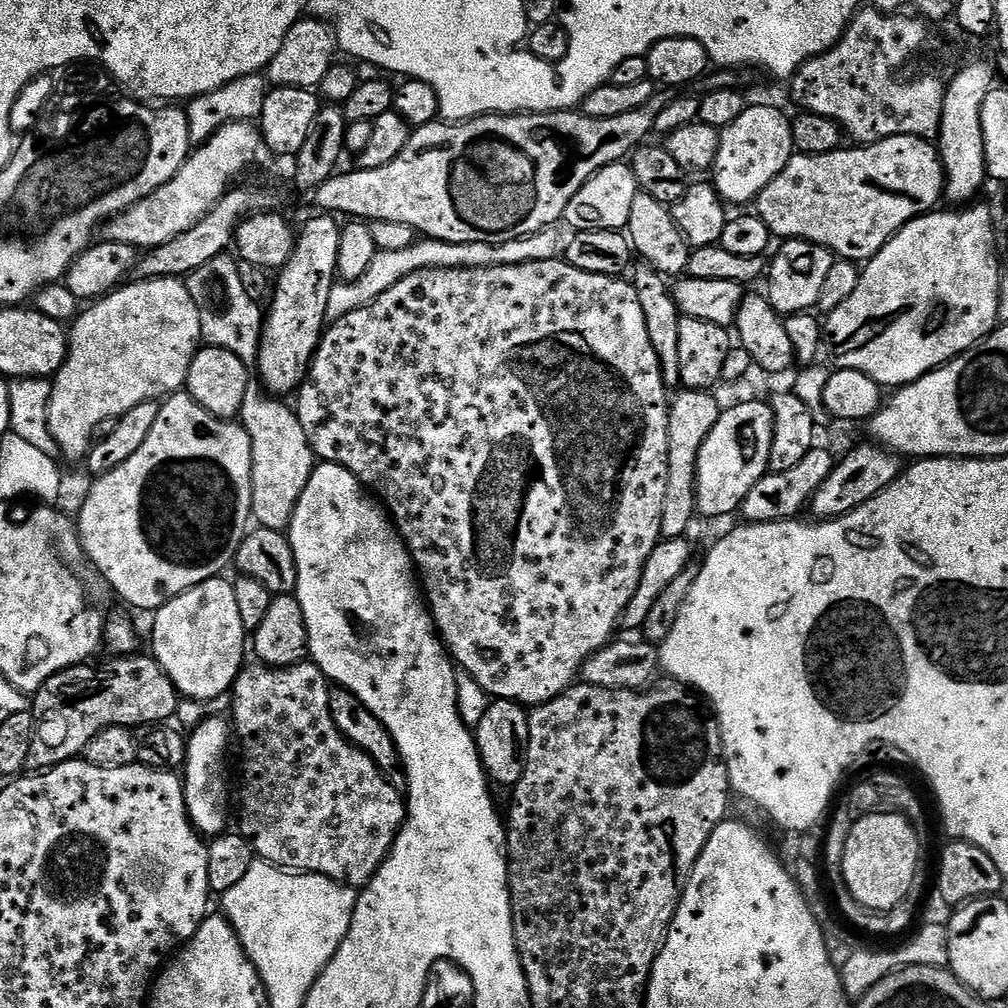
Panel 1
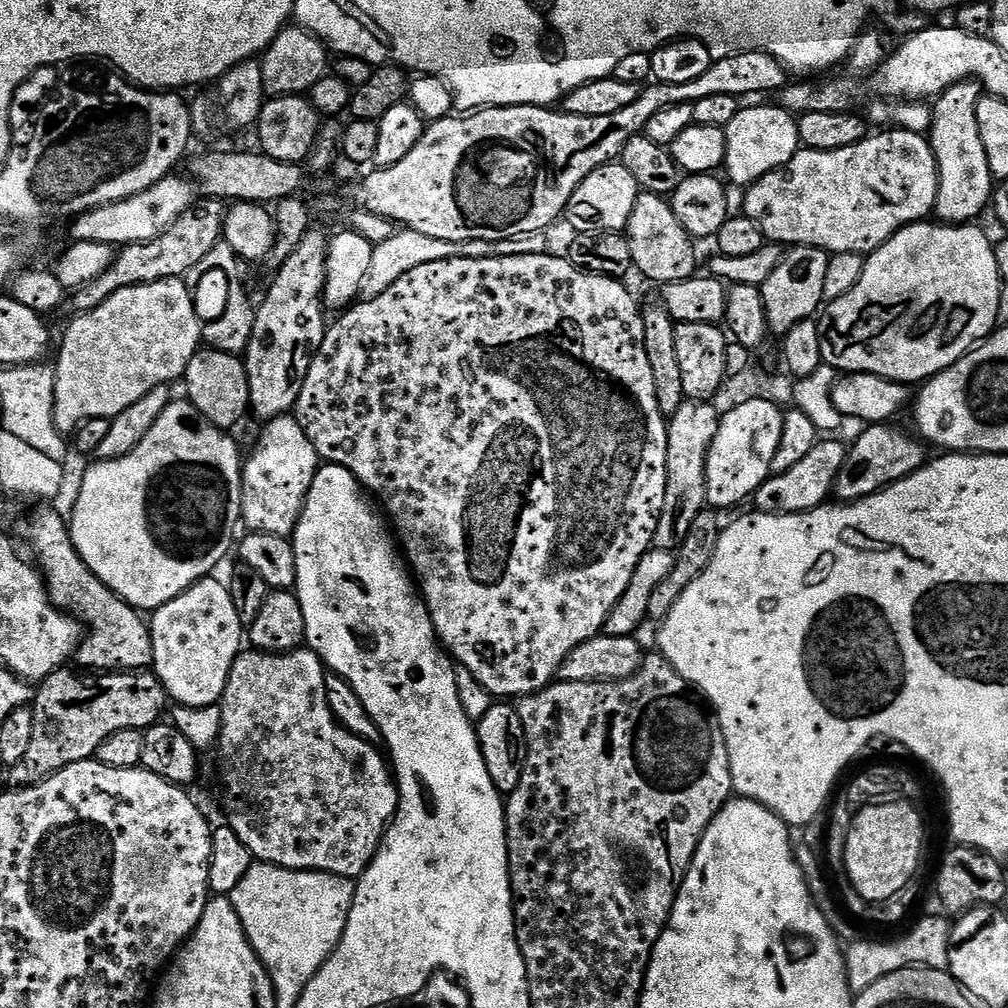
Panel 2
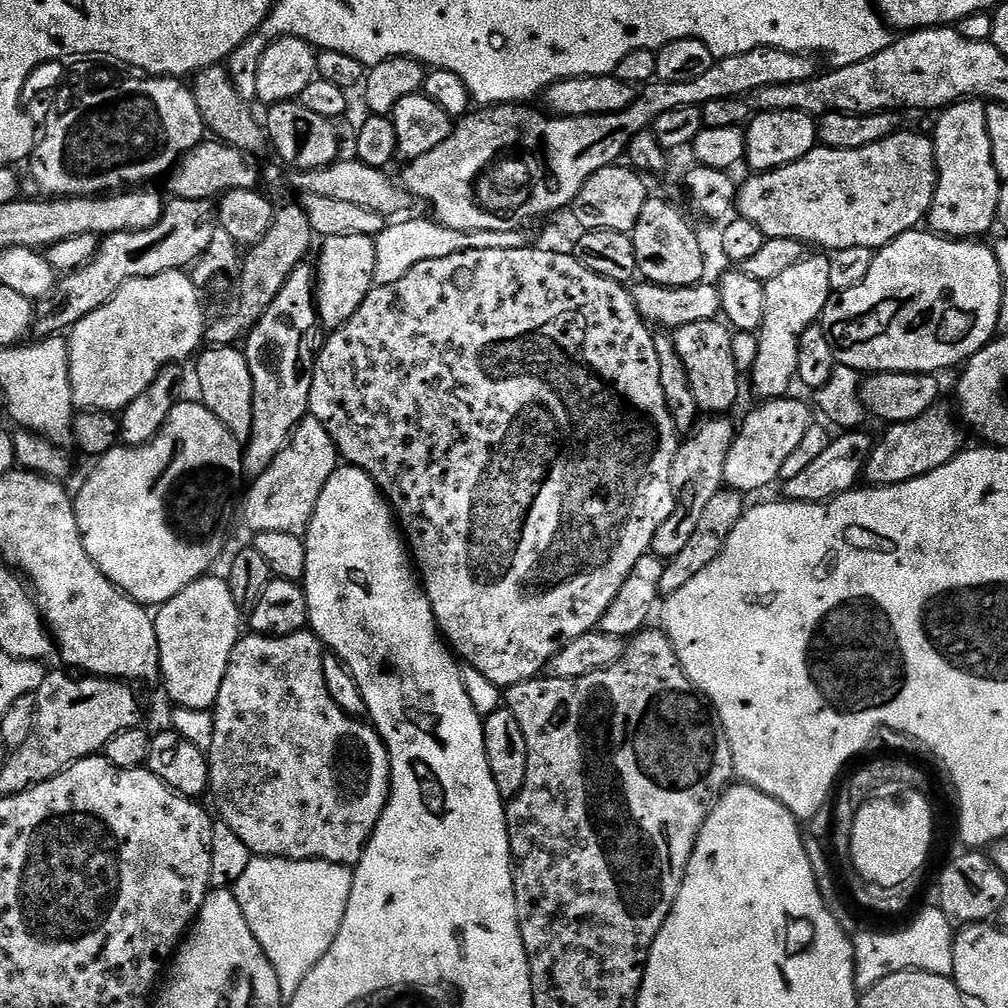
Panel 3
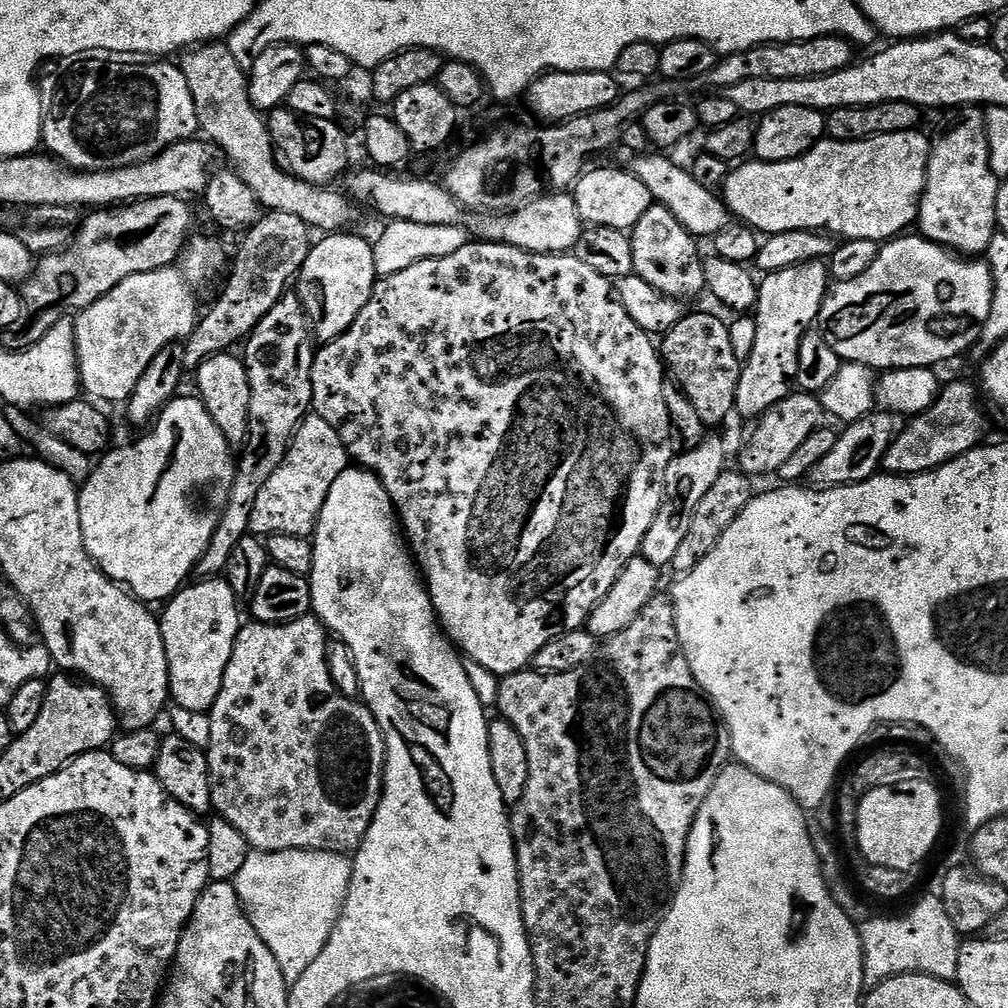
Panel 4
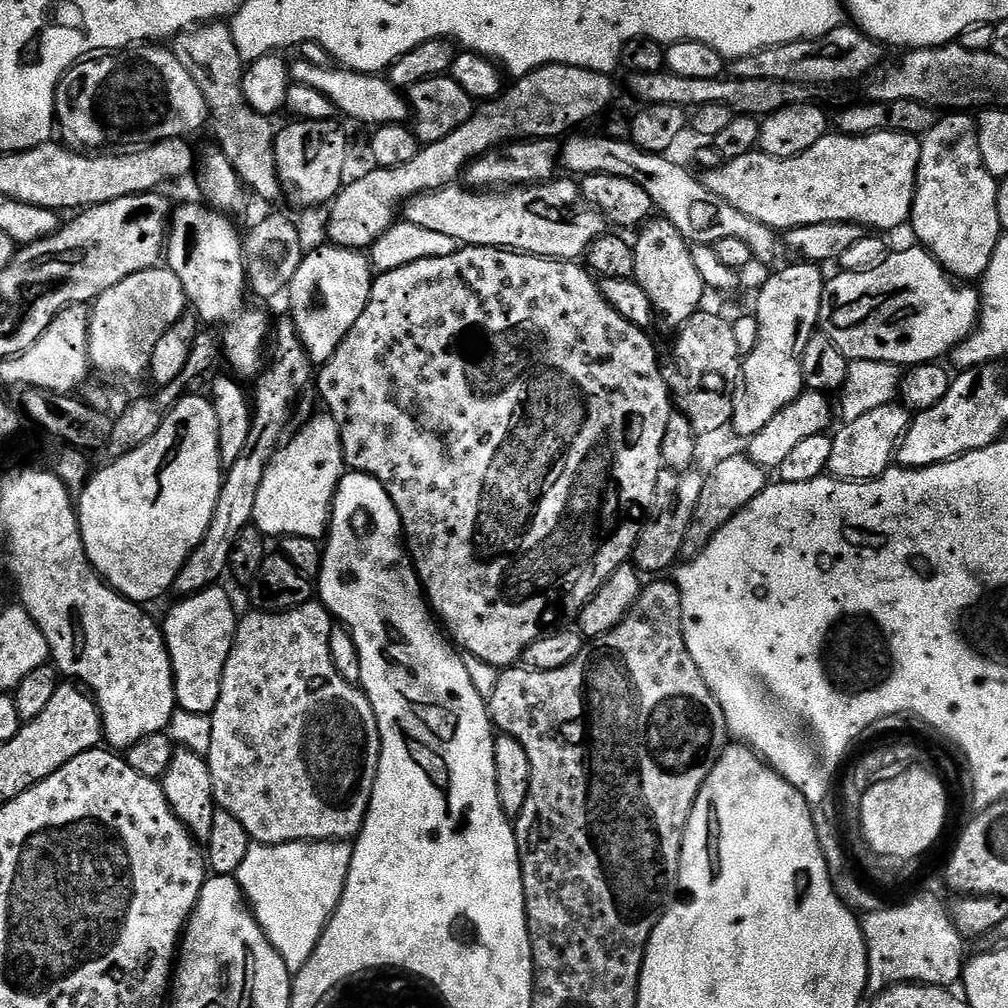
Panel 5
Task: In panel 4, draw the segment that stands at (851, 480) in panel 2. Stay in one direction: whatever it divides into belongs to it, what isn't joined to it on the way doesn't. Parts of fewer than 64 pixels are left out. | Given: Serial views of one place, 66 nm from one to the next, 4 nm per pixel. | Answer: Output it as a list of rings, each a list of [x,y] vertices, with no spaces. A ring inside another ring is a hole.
[[[964,380],[945,383],[940,389],[939,399],[924,413],[911,417],[905,423],[908,425],[897,431],[896,439],[884,455],[883,471],[893,476],[916,476],[919,472],[940,468],[972,448],[981,447],[983,440],[980,439],[984,436],[984,412],[980,409],[982,396],[977,385],[972,384]]]

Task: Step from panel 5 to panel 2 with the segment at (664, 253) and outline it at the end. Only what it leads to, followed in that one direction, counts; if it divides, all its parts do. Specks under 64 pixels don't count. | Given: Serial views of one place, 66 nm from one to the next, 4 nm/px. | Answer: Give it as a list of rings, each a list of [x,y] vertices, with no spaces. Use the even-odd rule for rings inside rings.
[[[641,191],[634,202],[634,214],[630,214],[626,239],[630,246],[633,269],[637,273],[640,271],[646,279],[653,280],[656,286],[677,284],[697,275],[694,246],[696,244],[675,217],[671,203],[665,197],[653,192]]]

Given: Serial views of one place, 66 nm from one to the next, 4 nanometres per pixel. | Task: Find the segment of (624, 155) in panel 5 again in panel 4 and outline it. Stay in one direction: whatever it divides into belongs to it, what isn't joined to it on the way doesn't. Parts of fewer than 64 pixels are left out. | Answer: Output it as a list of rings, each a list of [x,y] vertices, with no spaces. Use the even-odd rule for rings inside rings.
[[[656,155],[660,156],[640,156],[630,165],[632,175],[640,179],[642,186],[646,186],[646,190],[650,190],[655,203],[670,210],[670,214],[674,214],[674,218],[678,218],[678,222],[686,226],[689,234],[697,238],[703,238],[703,236],[715,238],[722,230],[730,227],[728,206],[719,195],[700,185],[687,167],[679,168],[674,161],[664,157],[667,155]]]

